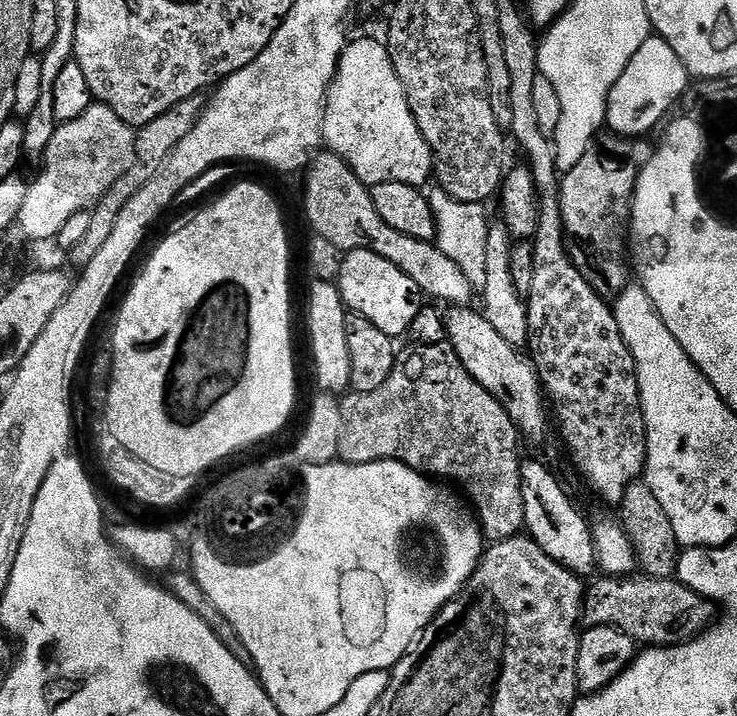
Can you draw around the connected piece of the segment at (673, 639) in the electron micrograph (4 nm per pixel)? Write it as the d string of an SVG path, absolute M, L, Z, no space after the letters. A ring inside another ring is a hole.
M607 574L593 579L584 589L584 610L582 624L585 629L590 628L617 628L625 632L630 639L635 640L640 646L667 646L670 644L685 644L700 635L705 628L713 623L713 601L705 596L699 596L679 580L653 580L643 574L629 574L626 576L610 576Z

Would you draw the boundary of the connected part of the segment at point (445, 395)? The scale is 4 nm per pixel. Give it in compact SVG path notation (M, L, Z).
M445 342L425 348L417 347L412 351L416 352L410 353L405 360L403 357L390 378L386 378L386 382L378 386L378 390L349 391L340 400L342 434L338 438L337 457L345 464L393 460L437 481L453 480L457 484L455 487L474 509L485 541L498 544L521 535L525 531L520 473L522 436L516 423L512 421L510 414L506 414L498 398L487 392L466 370L466 366L462 366L451 344Z

